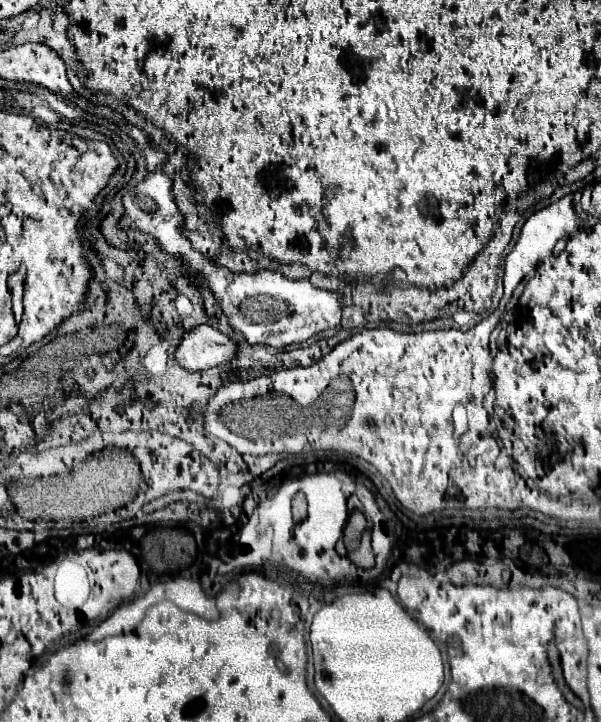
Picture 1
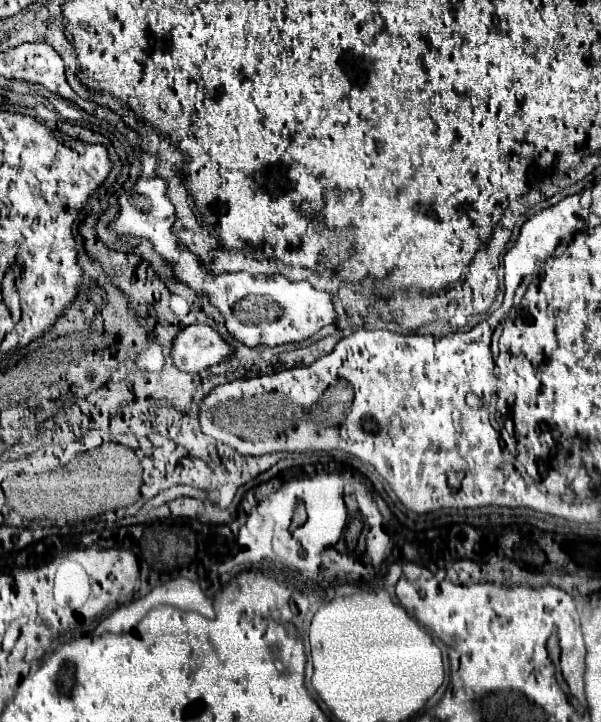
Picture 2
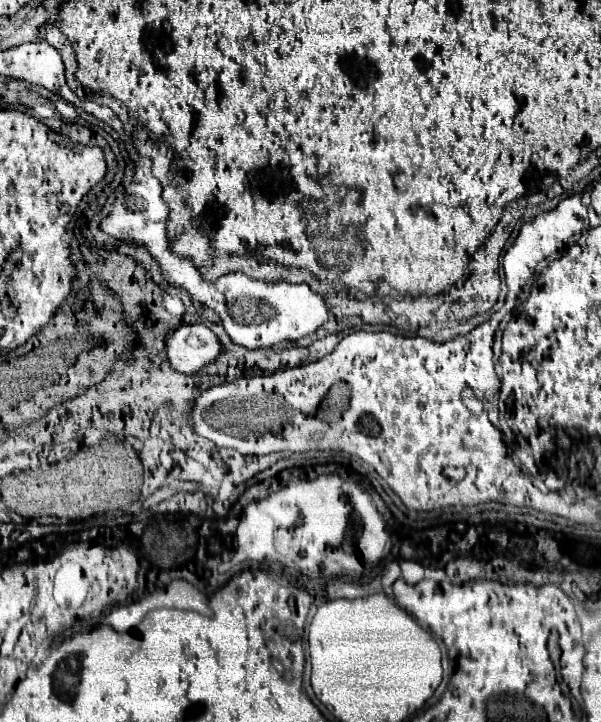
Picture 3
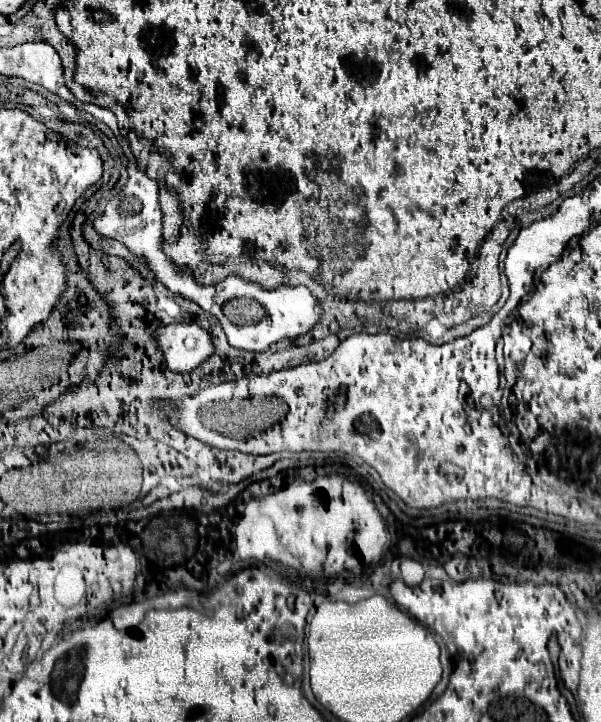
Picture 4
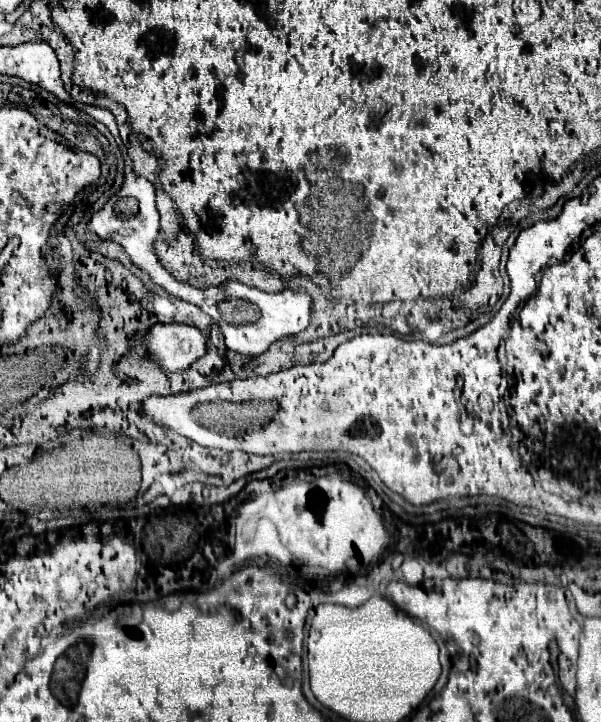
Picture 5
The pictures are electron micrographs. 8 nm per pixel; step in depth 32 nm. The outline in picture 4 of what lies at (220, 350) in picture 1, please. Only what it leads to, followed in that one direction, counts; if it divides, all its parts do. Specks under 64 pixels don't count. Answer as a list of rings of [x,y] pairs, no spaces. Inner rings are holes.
[[[170,324],[156,332],[166,366],[174,372],[192,372],[214,354],[212,334],[200,324]]]

